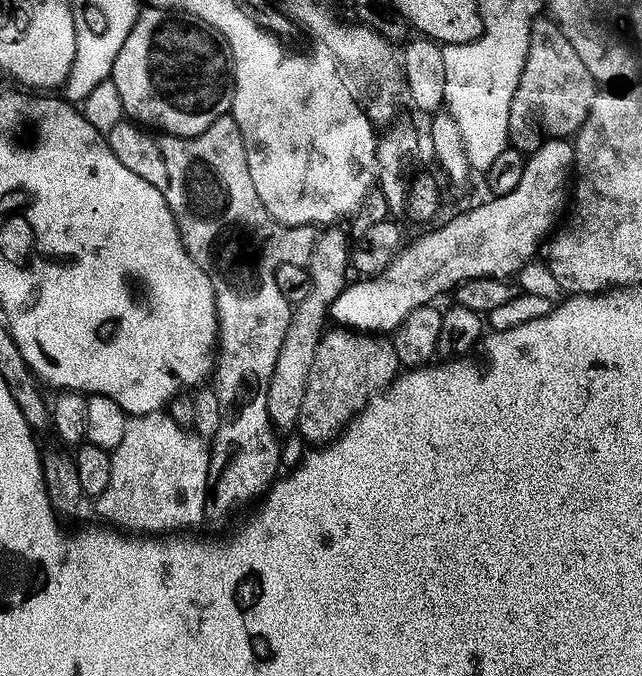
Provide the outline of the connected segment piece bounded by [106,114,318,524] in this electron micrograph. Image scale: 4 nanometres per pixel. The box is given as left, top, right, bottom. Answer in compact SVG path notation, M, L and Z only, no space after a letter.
M230 114L218 118L197 136L169 136L160 130L145 130L135 123L121 122L106 133L106 139L122 166L134 170L138 178L146 178L146 182L166 198L166 206L170 206L174 214L180 235L193 253L204 252L203 259L212 278L218 329L214 387L222 418L210 441L204 520L224 524L243 504L251 505L255 496L256 499L263 497L270 482L278 476L276 467L280 464L280 448L276 445L277 433L266 406L266 394L270 390L274 362L278 362L278 350L282 350L282 338L286 338L294 308L282 290L278 290L276 271L286 262L311 261L316 254L318 232L310 224L279 224L272 219L266 206L262 206L262 198L258 198L258 190L254 190L250 178L250 166L246 166L244 139L238 130L238 122Z

